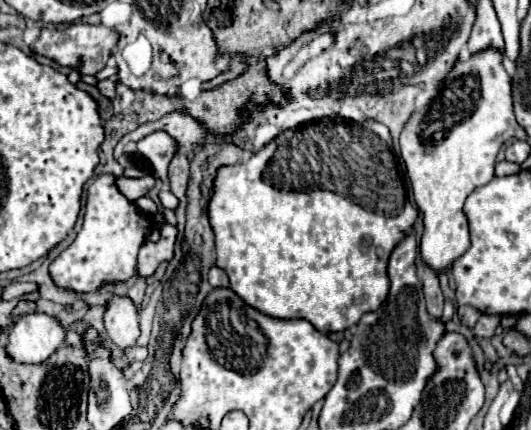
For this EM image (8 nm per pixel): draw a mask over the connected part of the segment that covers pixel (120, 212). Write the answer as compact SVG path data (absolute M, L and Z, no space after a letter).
M100 175L88 189L82 231L50 265L54 283L74 289L76 293L86 293L96 291L104 281L126 281L136 273L136 255L150 229L152 215L142 215L136 205L118 191L112 175Z

